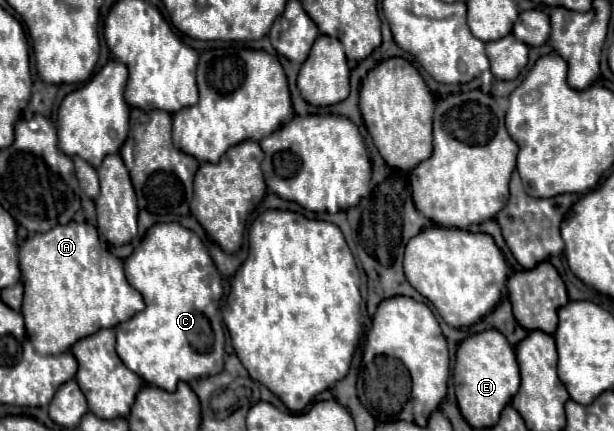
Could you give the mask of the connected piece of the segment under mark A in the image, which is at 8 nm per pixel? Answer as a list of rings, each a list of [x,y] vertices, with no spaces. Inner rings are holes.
[[[71,221],[67,225],[57,225],[47,233],[31,235],[23,241],[19,249],[19,265],[25,294],[21,315],[25,317],[25,329],[29,339],[35,351],[41,355],[65,353],[81,337],[93,335],[103,327],[115,327],[145,307],[141,293],[137,293],[137,289],[133,289],[125,279],[123,261],[103,249],[97,229],[91,223]]]

